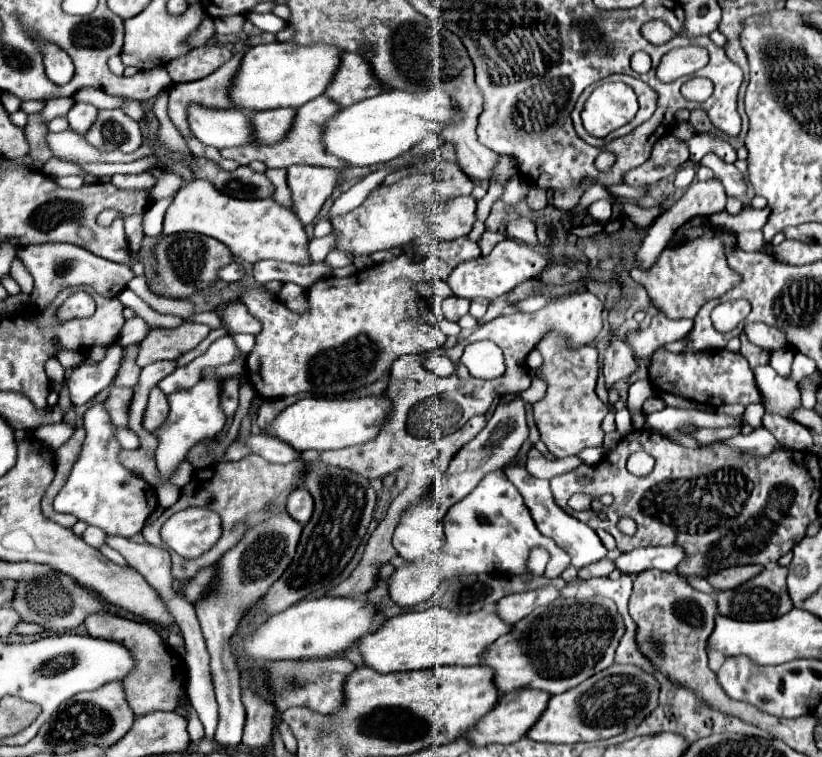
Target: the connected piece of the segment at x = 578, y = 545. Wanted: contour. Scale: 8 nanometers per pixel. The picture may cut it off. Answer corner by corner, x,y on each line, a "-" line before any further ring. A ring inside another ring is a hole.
512,464
512,466
504,468
504,472
512,480
512,484
518,488
518,492
524,496
524,502
530,508
538,530
544,536
552,538
572,558
572,566
576,566
580,570
580,568
584,568
584,566
588,566
592,562
602,560
608,554
608,550
604,548
604,544
600,542
600,538
596,536
596,532
590,526
586,526
584,522
580,522
576,518
572,518
562,508
558,508
558,504
554,502
554,496
550,492
550,482
548,480
538,480
538,478
530,476
528,470
524,466
518,466
518,464

